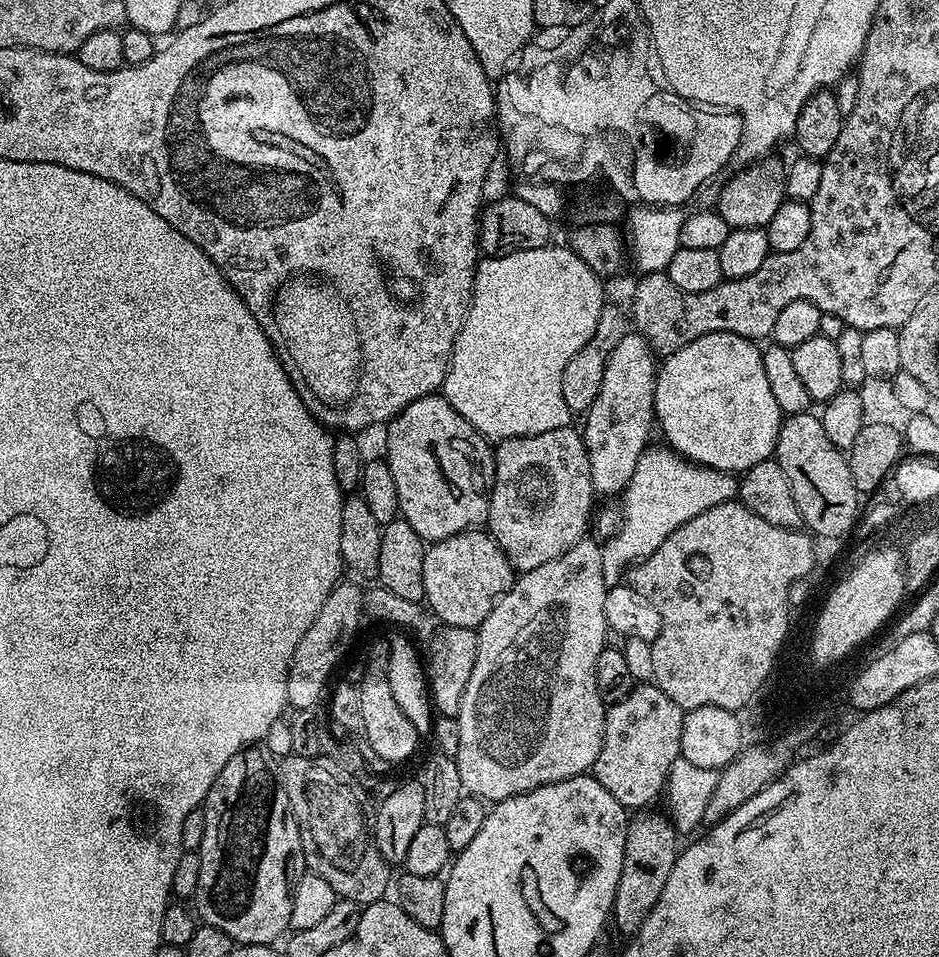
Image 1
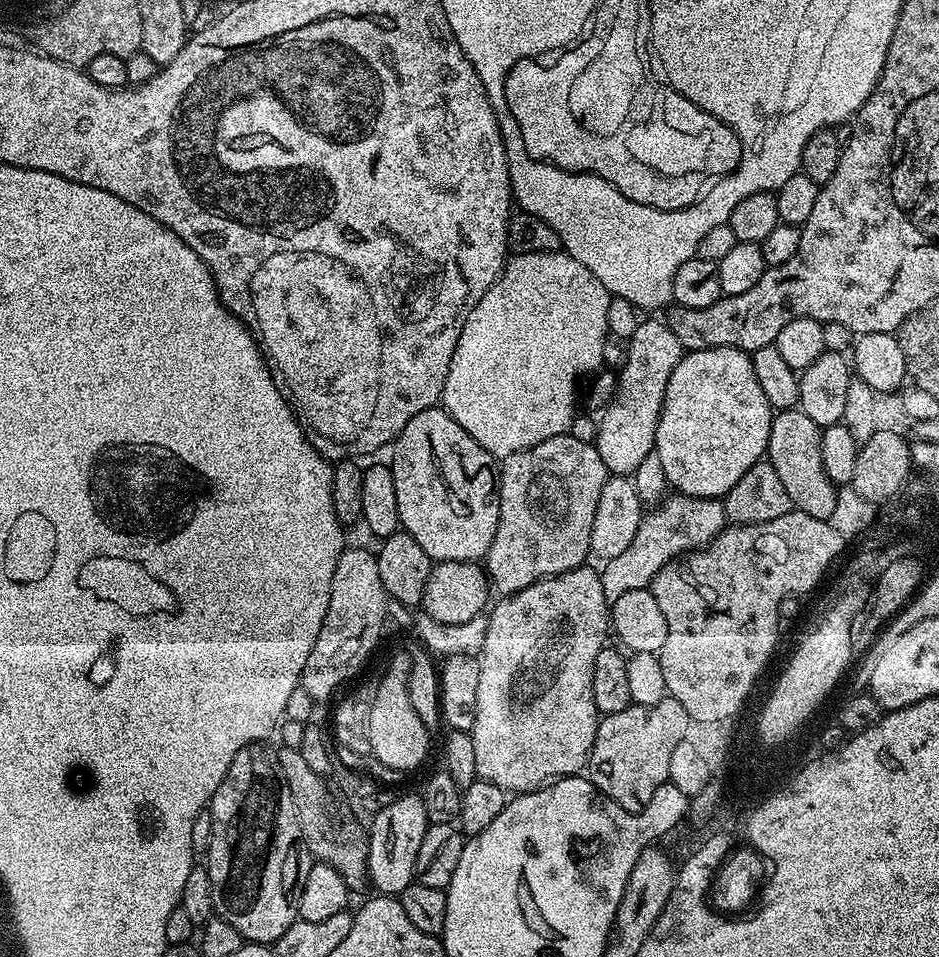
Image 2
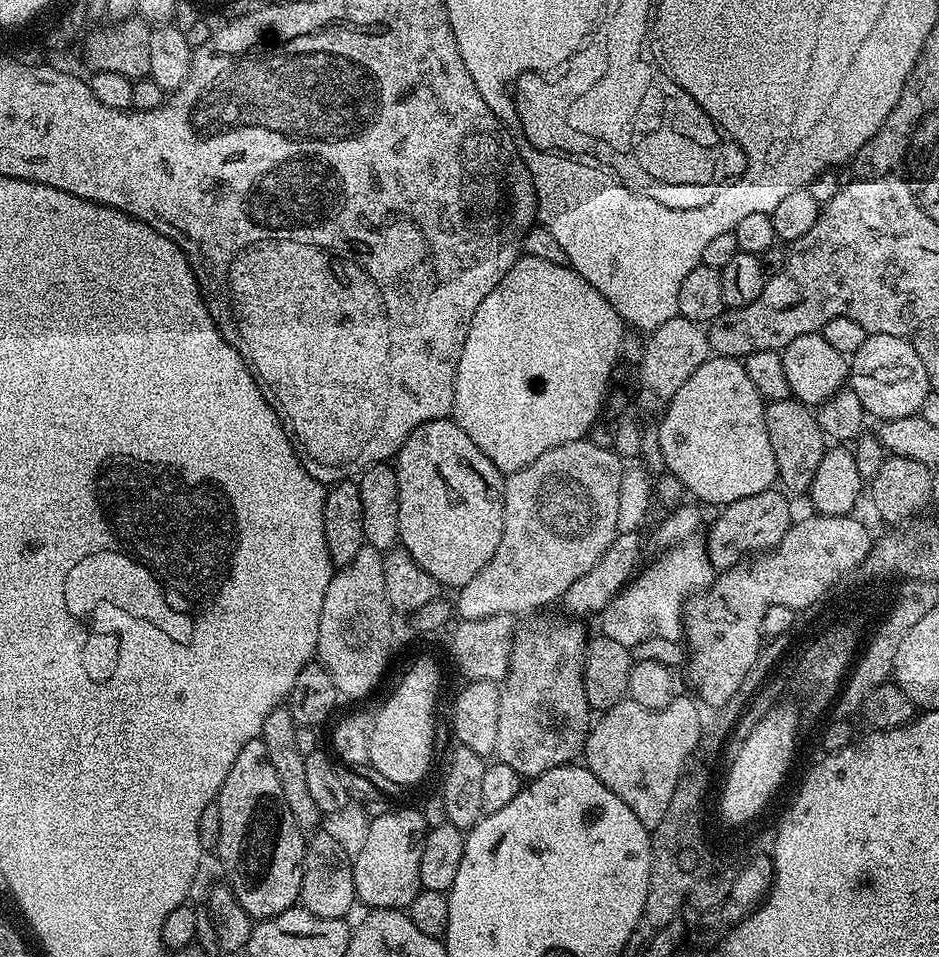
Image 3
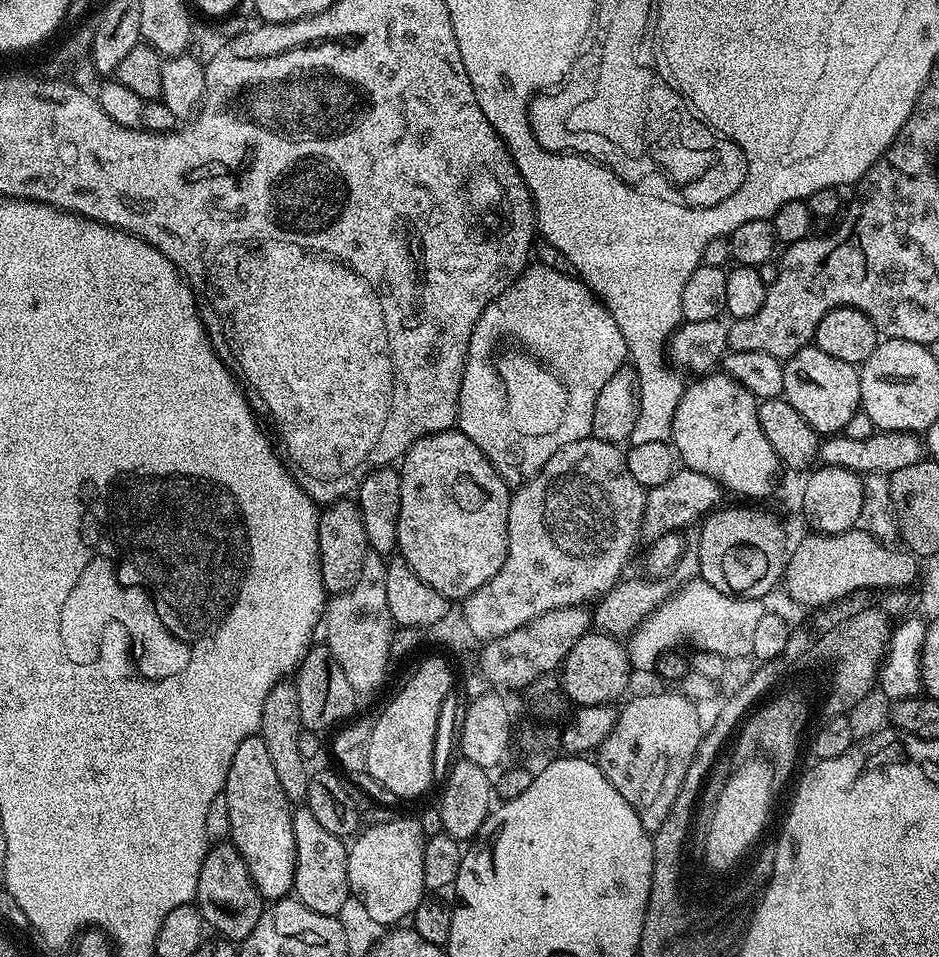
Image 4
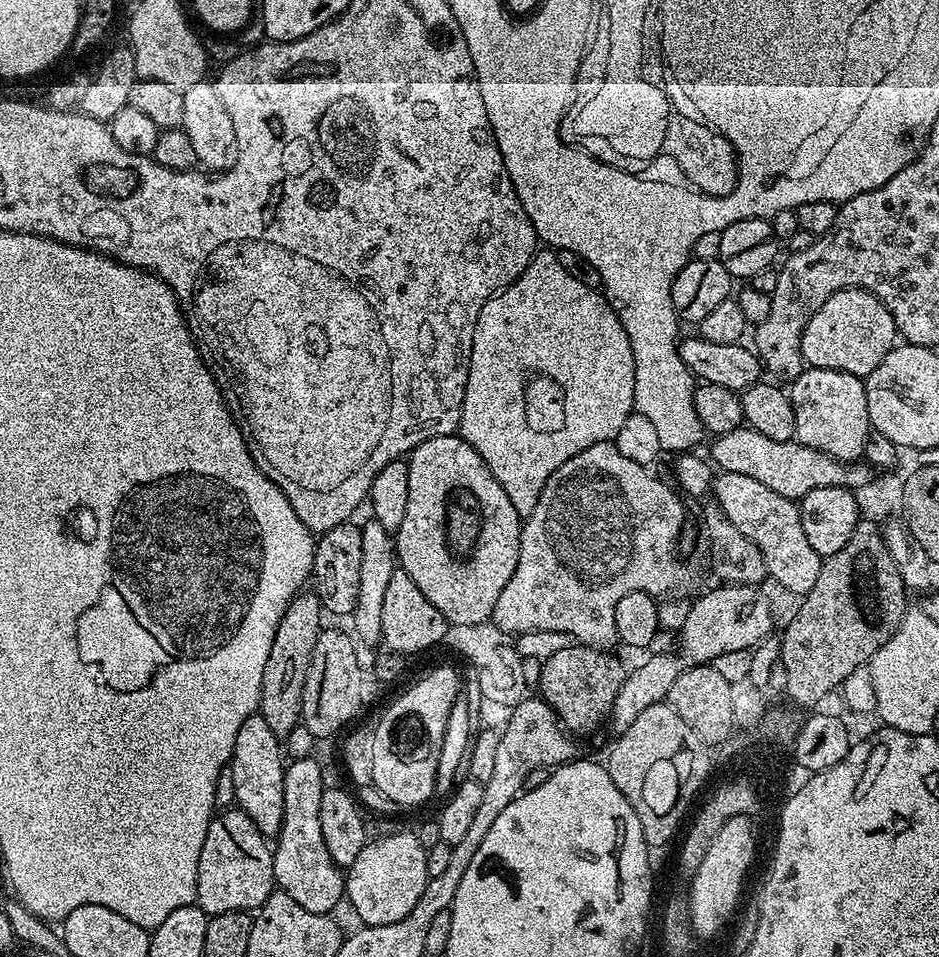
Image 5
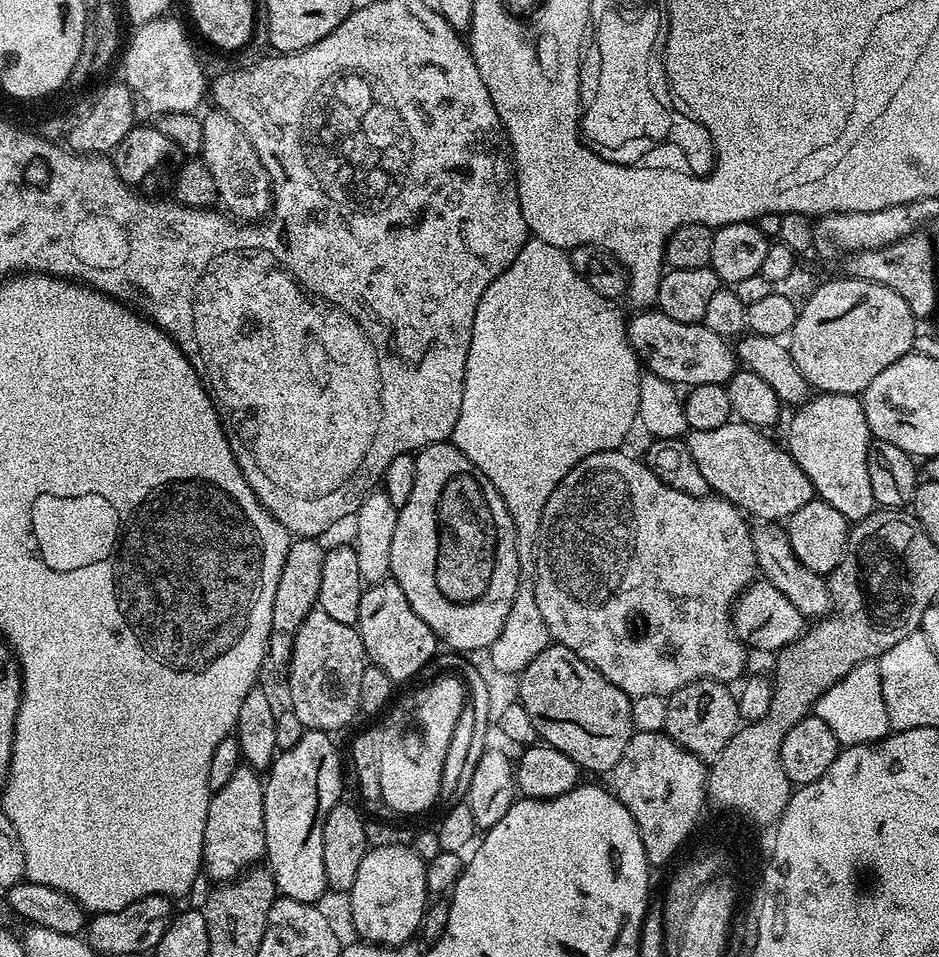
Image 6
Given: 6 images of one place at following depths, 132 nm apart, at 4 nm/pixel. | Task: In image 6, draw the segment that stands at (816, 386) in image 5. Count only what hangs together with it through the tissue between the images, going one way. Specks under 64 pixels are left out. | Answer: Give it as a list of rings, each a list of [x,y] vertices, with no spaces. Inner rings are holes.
[[[821,392],[805,400],[793,412],[796,413],[788,424],[786,450],[816,487],[816,496],[834,506],[849,522],[866,518],[877,503],[874,490],[870,490],[870,433],[863,399],[860,396]]]

